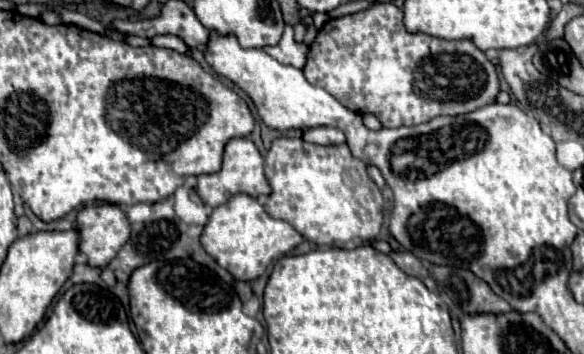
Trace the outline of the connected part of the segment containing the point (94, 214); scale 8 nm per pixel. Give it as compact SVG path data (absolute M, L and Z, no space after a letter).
M90 204L78 212L78 230L80 230L80 252L88 256L88 264L102 268L106 266L116 252L128 242L130 238L130 222L126 212L116 204Z

